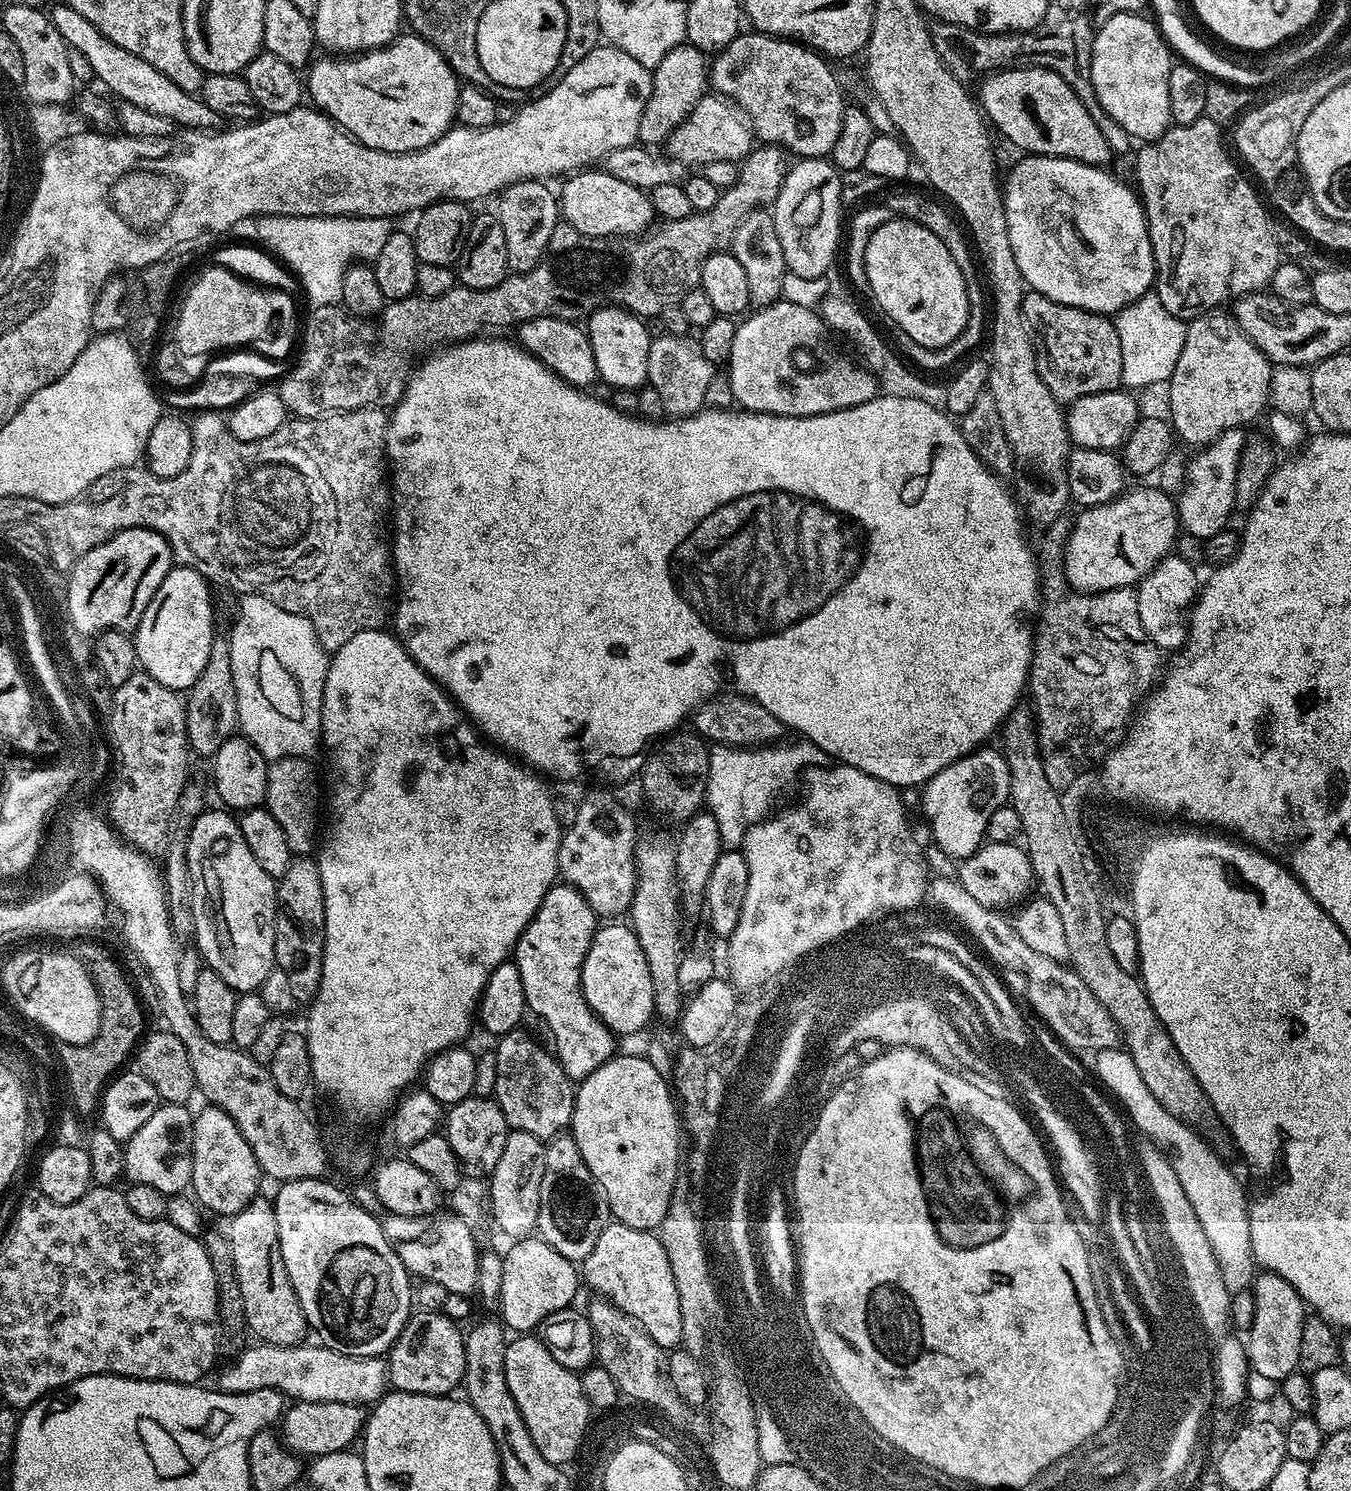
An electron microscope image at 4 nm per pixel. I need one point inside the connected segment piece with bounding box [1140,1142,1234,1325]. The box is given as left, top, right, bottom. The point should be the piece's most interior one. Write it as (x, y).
(1212, 1301)

